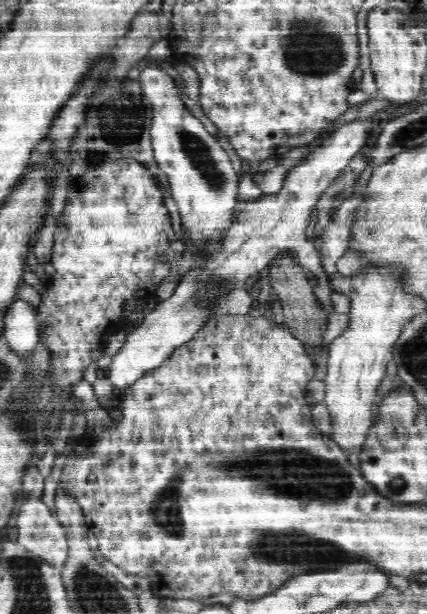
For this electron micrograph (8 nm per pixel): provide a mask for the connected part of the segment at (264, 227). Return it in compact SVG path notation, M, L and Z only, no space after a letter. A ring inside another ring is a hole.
M370 122L342 124L340 128L324 138L322 144L310 152L298 166L290 170L282 188L276 194L263 194L257 199L237 201L235 208L237 216L233 228L225 239L221 254L214 262L208 264L208 273L221 273L221 276L228 276L231 280L242 284L251 276L258 275L260 270L264 270L279 253L290 251L298 259L300 266L318 276L317 285L313 289L314 295L326 311L333 311L331 298L333 289L328 272L324 271L323 259L316 245L306 239L305 231L310 226L316 204L322 194L330 188L332 180L338 178L340 172L348 166L350 159L368 145L369 142L366 140L368 132L370 132Z

